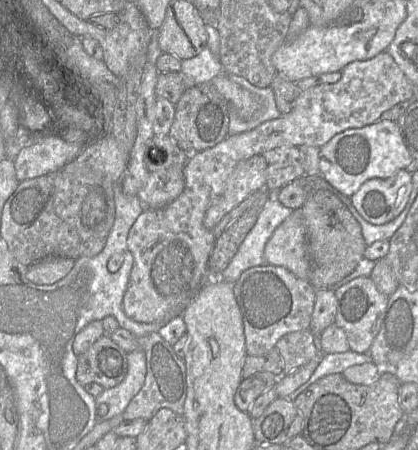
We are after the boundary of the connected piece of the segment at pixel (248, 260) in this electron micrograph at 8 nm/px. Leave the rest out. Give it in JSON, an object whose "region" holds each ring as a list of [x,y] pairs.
{"region":[[[271,196],[231,262],[215,277],[224,282],[234,283],[247,269],[267,264],[264,257],[265,246],[276,228],[293,212],[293,209],[285,207],[275,196]]]}

